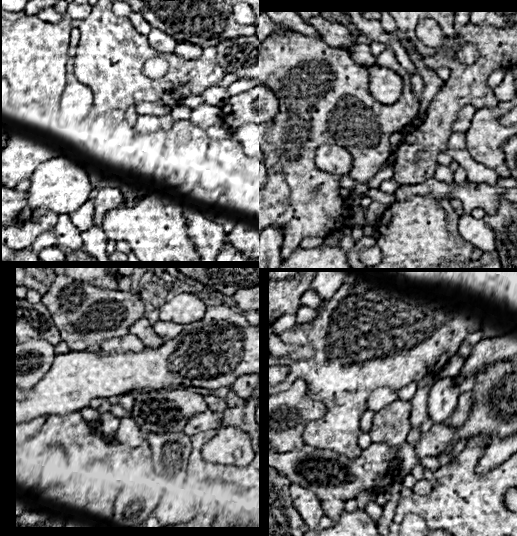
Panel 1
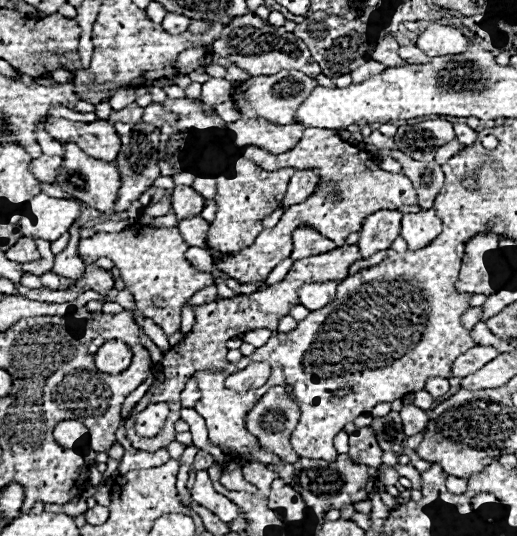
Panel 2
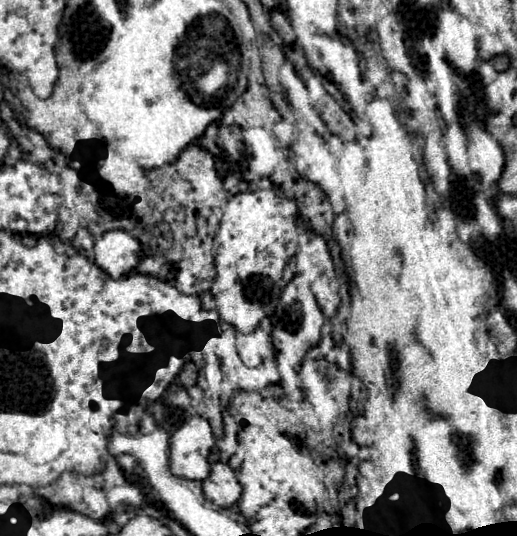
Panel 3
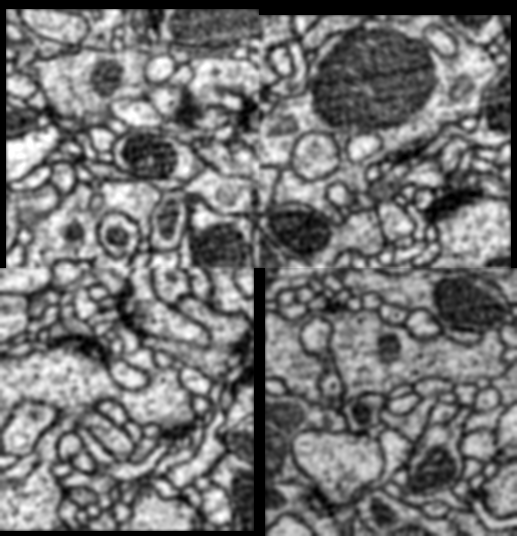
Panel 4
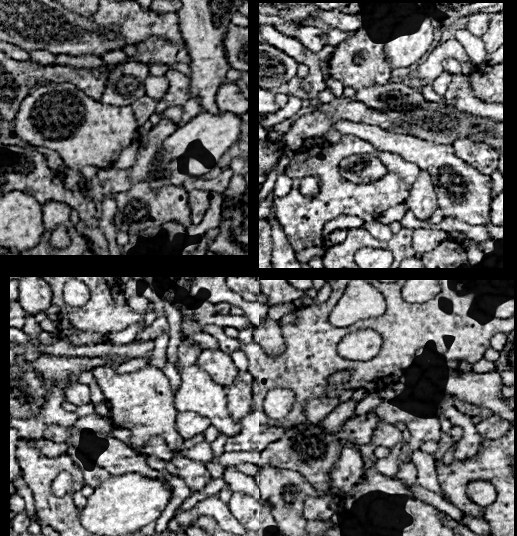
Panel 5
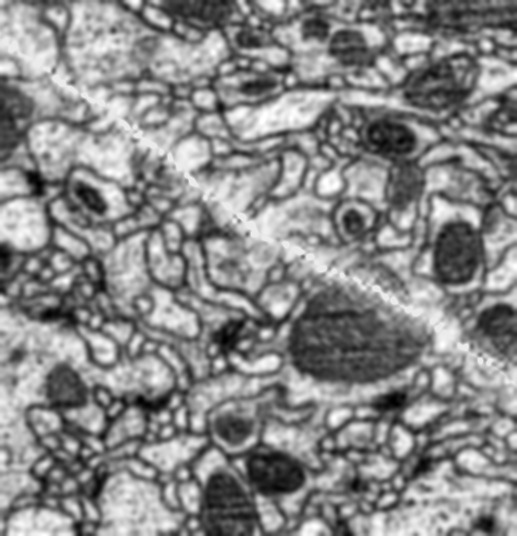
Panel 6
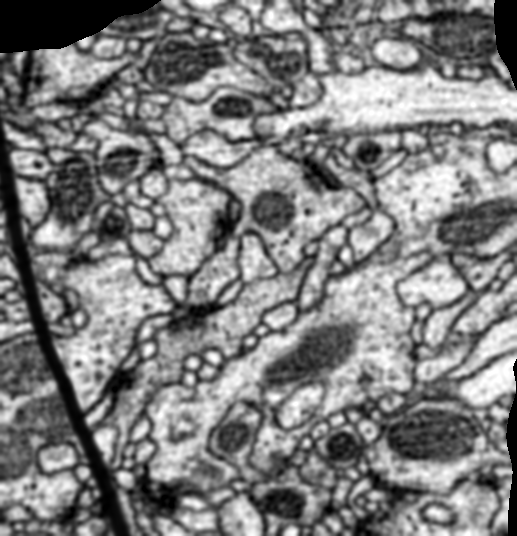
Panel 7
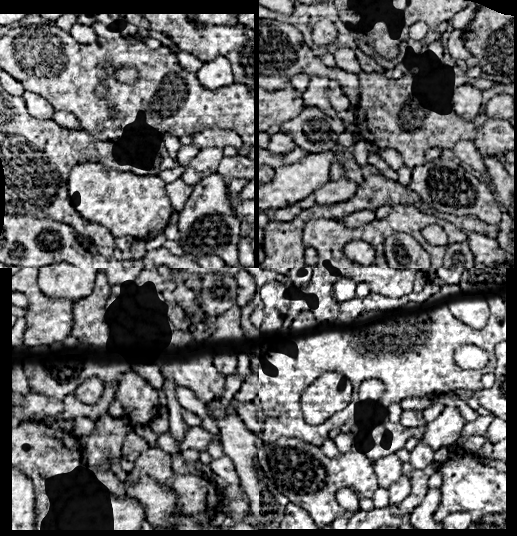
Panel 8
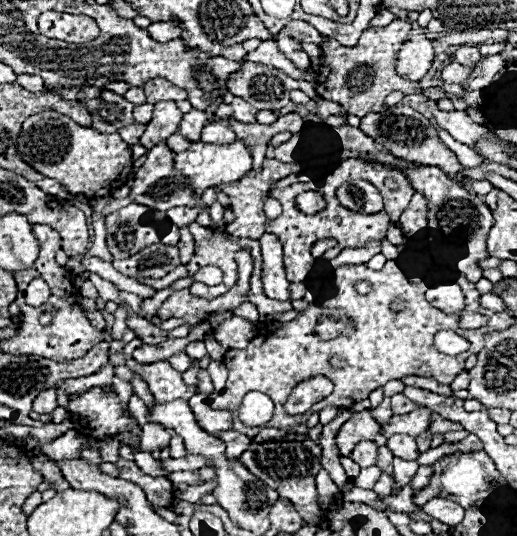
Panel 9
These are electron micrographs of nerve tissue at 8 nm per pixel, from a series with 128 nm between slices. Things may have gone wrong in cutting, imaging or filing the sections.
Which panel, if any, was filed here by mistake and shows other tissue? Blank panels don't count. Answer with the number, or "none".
3

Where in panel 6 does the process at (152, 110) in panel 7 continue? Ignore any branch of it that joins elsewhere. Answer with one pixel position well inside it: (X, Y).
(206, 99)

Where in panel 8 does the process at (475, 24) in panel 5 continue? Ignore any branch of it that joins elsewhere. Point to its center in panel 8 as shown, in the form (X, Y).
(501, 106)

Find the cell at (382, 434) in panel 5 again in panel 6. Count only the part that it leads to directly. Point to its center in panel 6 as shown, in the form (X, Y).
(378, 467)

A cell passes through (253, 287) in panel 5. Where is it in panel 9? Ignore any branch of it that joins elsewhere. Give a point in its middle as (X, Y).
(182, 305)

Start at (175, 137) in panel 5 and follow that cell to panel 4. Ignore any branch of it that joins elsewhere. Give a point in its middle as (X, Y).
(11, 160)

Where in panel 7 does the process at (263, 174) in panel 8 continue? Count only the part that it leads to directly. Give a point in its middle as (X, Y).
(153, 183)

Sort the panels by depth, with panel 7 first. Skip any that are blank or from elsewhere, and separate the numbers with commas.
7, 2, 1, 6, 4, 8, 9, 5

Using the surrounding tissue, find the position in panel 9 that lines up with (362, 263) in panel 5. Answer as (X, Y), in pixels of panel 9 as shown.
(350, 287)

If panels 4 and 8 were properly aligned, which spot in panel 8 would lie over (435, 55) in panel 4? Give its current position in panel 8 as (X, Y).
(457, 310)

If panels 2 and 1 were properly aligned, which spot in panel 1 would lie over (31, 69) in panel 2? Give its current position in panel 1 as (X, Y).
(16, 85)

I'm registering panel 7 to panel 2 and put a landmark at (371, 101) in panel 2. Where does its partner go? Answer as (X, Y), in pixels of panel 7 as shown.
(315, 117)

